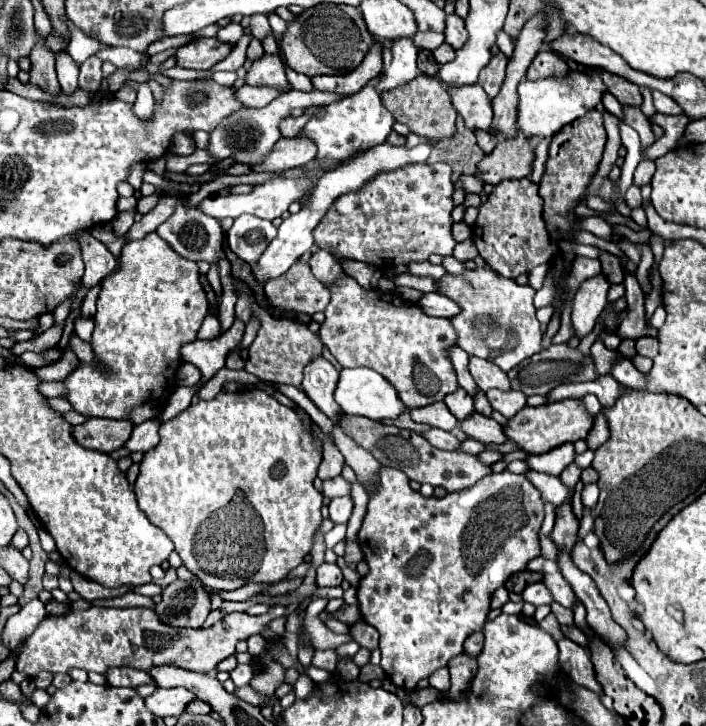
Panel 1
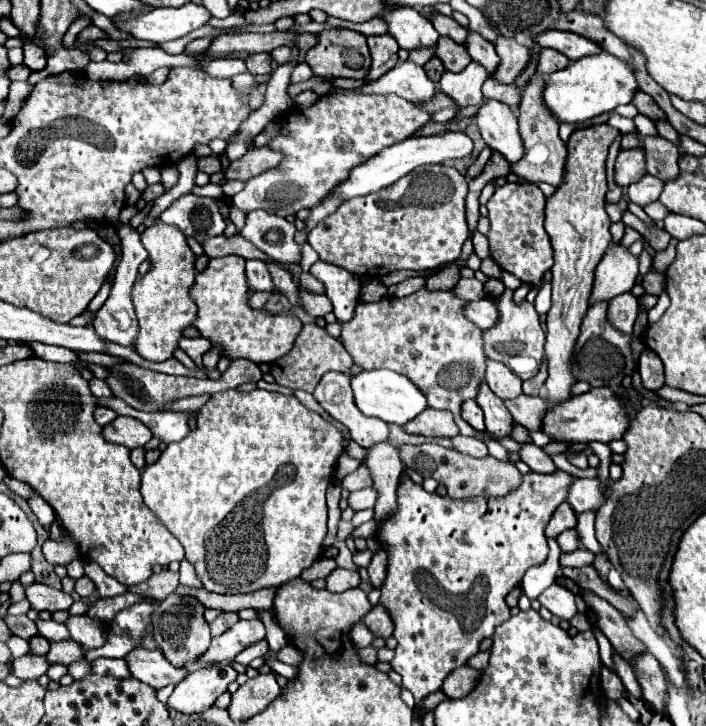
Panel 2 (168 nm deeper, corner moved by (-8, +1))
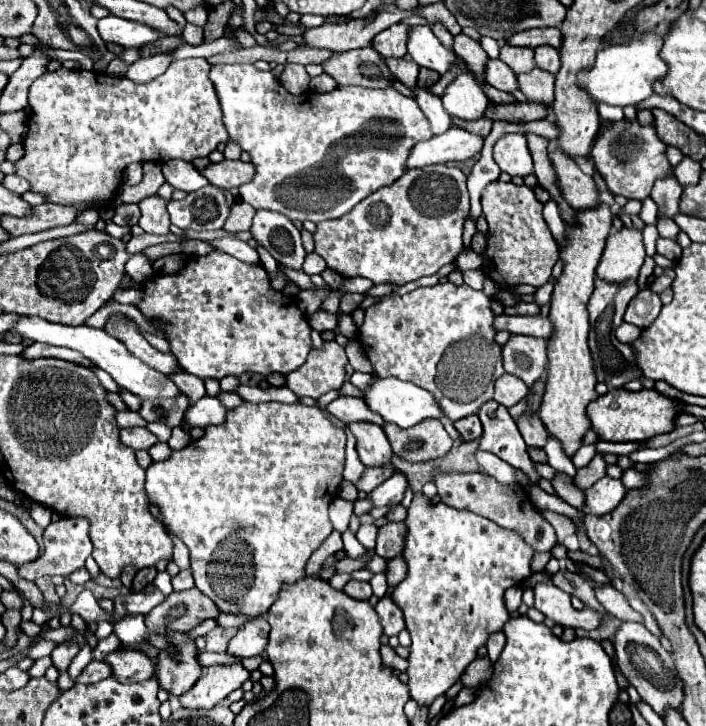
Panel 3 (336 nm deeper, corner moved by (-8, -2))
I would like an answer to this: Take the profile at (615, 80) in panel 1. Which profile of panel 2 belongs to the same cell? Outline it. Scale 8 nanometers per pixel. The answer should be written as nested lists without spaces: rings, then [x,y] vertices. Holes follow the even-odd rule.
[[[636,93],[636,97],[634,97],[634,101],[632,101],[636,107],[638,107],[638,111],[642,113],[642,115],[646,115],[648,119],[652,119],[652,121],[660,121],[660,119],[666,119],[666,113],[654,103],[654,99],[650,97],[650,95],[646,95],[646,93]]]

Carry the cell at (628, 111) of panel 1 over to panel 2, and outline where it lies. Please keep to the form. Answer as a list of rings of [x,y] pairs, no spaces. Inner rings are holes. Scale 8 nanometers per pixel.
[[[644,137],[642,147],[646,149],[646,165],[650,175],[662,181],[672,181],[678,177],[680,153],[670,141],[664,137]]]

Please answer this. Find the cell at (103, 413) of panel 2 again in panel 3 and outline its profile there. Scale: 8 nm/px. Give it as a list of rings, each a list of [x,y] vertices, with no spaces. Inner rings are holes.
[[[124,410],[124,412],[116,412],[116,424],[118,424],[120,428],[126,428],[126,426],[144,426],[146,422],[140,418],[138,412]]]

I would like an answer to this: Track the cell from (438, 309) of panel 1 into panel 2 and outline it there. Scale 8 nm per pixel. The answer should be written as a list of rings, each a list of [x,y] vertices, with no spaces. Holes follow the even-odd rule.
[[[480,299],[480,301],[472,301],[466,307],[466,317],[476,323],[482,331],[490,329],[496,325],[498,321],[498,307],[492,299]]]

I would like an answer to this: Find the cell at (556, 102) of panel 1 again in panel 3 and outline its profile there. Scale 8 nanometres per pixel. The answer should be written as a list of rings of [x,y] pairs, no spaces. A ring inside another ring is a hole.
[[[644,34],[634,38],[630,44],[624,46],[606,46],[596,54],[596,62],[592,68],[580,70],[578,84],[588,92],[592,102],[608,104],[608,106],[634,106],[644,98],[652,96],[652,82],[662,80],[666,74],[666,64],[660,60],[658,52],[662,48],[662,38],[654,34]]]

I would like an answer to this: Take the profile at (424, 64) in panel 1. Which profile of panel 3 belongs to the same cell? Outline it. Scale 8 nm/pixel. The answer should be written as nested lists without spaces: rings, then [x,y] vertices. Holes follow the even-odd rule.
[[[422,68],[420,70],[420,76],[418,76],[418,86],[420,88],[432,88],[438,80],[440,80],[440,74],[438,72],[432,72],[432,70]]]

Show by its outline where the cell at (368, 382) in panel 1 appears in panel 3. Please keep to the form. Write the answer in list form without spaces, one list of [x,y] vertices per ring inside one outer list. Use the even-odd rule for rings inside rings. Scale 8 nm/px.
[[[354,372],[350,382],[362,392],[366,406],[372,412],[376,412],[378,416],[382,416],[386,424],[410,428],[410,426],[414,426],[426,418],[442,418],[442,410],[440,410],[438,402],[434,400],[434,396],[430,392],[426,392],[424,388],[412,384],[412,382],[404,382],[404,380],[394,378],[394,376],[380,378],[376,374],[364,374],[364,372]]]

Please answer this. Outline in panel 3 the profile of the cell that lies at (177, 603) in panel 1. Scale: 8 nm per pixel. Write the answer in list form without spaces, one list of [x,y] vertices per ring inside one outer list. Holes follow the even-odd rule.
[[[172,632],[172,636],[150,636],[148,642],[158,648],[158,680],[164,690],[172,696],[180,696],[192,688],[192,684],[202,676],[202,666],[198,662],[196,642],[190,638],[190,632]]]

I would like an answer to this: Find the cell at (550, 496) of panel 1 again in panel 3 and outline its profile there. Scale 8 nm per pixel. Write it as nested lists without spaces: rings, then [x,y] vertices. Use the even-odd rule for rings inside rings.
[[[604,476],[592,488],[584,490],[584,496],[586,496],[584,510],[588,514],[594,514],[594,516],[608,514],[620,504],[624,494],[626,494],[626,488],[622,486],[620,480]]]

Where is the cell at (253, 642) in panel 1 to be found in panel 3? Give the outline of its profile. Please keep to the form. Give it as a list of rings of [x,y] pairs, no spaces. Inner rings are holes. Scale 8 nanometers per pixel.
[[[242,664],[210,666],[200,680],[188,692],[184,692],[184,696],[178,696],[178,700],[182,708],[208,710],[222,702],[232,690],[240,688],[246,680],[250,680],[250,672]]]

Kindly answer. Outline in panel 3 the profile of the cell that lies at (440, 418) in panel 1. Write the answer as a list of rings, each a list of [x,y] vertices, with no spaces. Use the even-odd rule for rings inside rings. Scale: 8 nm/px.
[[[424,420],[424,424],[416,424],[408,430],[396,428],[396,424],[384,424],[384,432],[392,450],[410,462],[426,462],[444,456],[454,444],[440,420]]]

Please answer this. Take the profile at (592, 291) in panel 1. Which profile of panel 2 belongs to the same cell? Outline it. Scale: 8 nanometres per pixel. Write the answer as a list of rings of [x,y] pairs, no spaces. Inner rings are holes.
[[[612,243],[596,267],[596,279],[590,303],[610,301],[634,287],[638,277],[638,257],[622,243]]]

